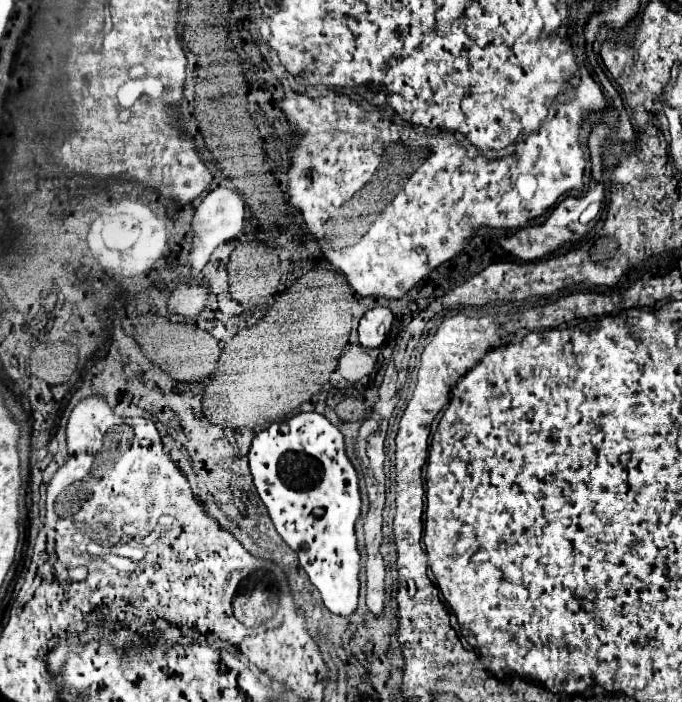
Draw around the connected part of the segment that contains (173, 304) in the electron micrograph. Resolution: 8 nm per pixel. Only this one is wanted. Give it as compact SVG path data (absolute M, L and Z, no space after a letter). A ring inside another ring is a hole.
M179 285L169 301L169 309L181 315L195 315L199 313L207 303L205 287L187 287Z

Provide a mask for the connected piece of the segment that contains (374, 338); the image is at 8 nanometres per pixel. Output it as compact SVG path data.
M387 307L369 309L359 321L359 343L363 347L381 347L393 323L393 313Z

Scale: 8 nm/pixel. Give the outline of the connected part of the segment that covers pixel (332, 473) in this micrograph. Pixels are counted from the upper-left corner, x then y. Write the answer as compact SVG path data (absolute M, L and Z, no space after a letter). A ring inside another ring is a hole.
M299 413L283 423L273 423L255 437L249 451L249 467L257 493L265 503L277 533L297 553L301 567L319 589L325 607L341 617L351 617L357 611L359 601L361 553L357 547L355 523L361 515L361 491L359 475L345 453L343 433L319 413Z

